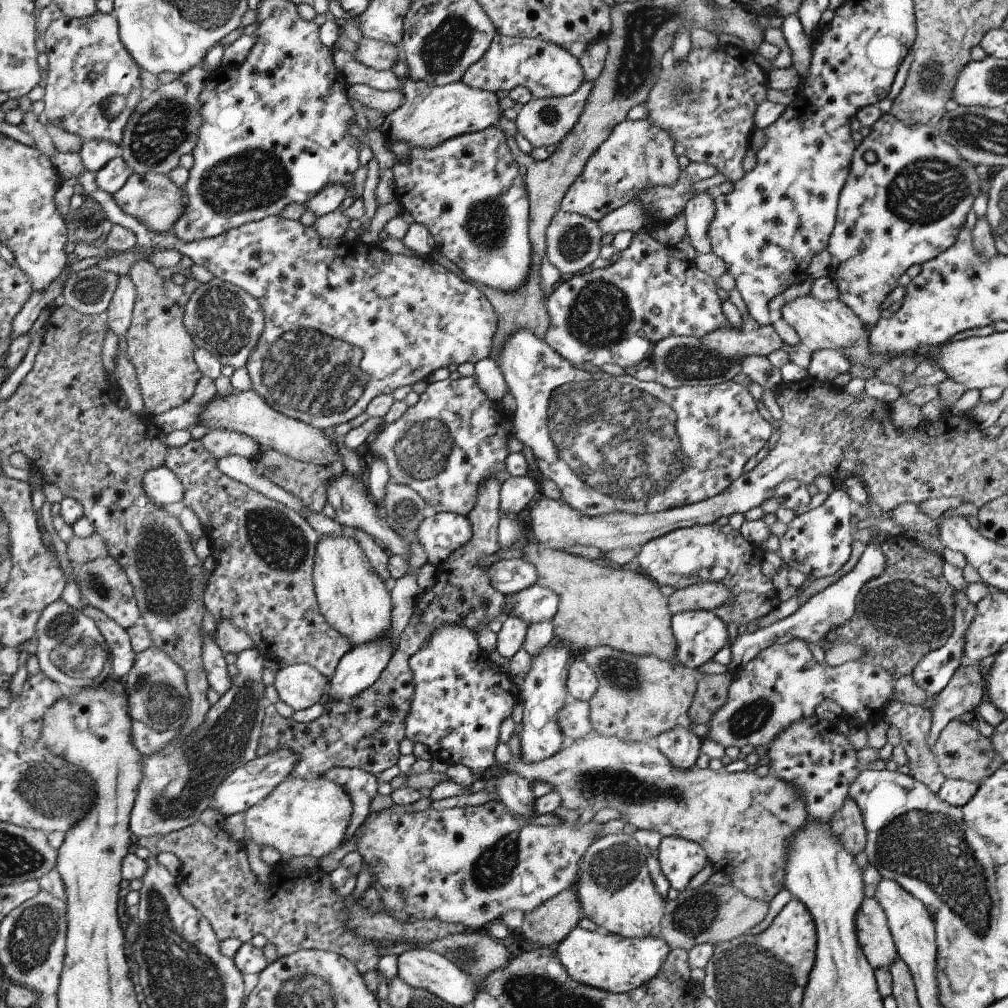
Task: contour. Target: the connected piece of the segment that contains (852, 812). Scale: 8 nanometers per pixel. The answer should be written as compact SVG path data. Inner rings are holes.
M848 798L845 805L831 818L831 832L838 836L846 850L854 856L865 850L867 832L863 823L863 814L856 801Z

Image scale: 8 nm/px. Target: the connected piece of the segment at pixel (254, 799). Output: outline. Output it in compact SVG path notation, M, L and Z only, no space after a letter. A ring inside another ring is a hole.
M280 748L266 757L256 757L247 765L234 770L214 792L212 808L222 813L225 818L237 812L246 812L252 806L258 805L289 776L294 776L295 764L299 761L289 748Z

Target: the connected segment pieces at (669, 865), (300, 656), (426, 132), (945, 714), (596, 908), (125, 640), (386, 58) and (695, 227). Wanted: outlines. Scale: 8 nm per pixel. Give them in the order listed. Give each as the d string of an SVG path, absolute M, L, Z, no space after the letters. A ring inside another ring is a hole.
M663 837L659 844L659 863L670 886L683 891L692 877L700 872L708 857L694 841L679 837Z
M191 439L187 444L182 447L169 448L168 458L166 460L166 466L176 474L183 484L184 494L182 497L182 504L192 509L198 518L202 521L205 535L211 542L212 556L216 559L217 565L215 569L208 574L208 582L205 586L203 594L203 601L206 608L215 617L216 625L222 620L227 618L231 620L238 628L245 630L250 638L255 642L254 648L260 651L260 654L264 655L265 659L278 659L280 661L286 661L288 665L295 665L296 663L306 663L310 666L316 667L324 676L330 678L336 673L336 669L342 662L342 658L346 656L352 648L354 648L351 640L340 631L337 631L335 627L327 621L327 618L322 613L319 606L319 601L315 593L314 585L314 564L315 564L315 546L318 544L319 531L315 529L309 523L304 516L300 516L295 510L288 508L285 504L278 501L269 499L258 491L252 491L249 486L234 480L229 476L226 476L223 472L220 472L217 467L217 460L215 459L202 444L201 439Z
M403 81L404 101L386 116L379 126L388 140L402 141L417 149L434 149L451 138L497 126L500 115L499 98L492 91L483 91L464 84L464 81L444 86L430 86L424 81Z
M964 661L950 682L937 694L931 710L927 745L933 750L944 727L961 714L975 713L983 697L983 676L977 662Z
M626 833L608 834L594 841L582 857L582 867L574 886L581 904L582 915L588 917L601 931L628 938L648 937L660 924L666 900L657 891L647 865L645 854L634 845L635 838Z
M85 603L82 611L95 621L96 626L99 627L108 646L110 646L113 662L111 676L121 681L125 680L132 665L135 664L136 657L138 657L131 645L127 629L114 622L107 614L104 614L104 611L96 607Z
M362 37L357 45L356 51L350 53L351 57L364 66L371 66L376 70L391 70L400 51L398 45L368 37Z
M706 191L696 193L683 210L687 218L687 235L692 239L691 245L698 253L710 253L711 242L708 227L715 215L714 198Z

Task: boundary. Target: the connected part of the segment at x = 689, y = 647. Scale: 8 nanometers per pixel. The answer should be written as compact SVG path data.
M682 611L672 615L671 629L676 641L675 658L689 669L698 669L705 662L713 660L716 652L729 642L727 624L714 611Z

